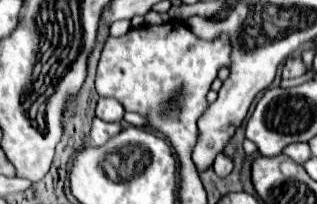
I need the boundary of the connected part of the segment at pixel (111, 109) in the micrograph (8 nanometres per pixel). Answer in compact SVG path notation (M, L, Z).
M100 97L98 107L96 107L96 117L108 123L122 123L124 117L124 107L116 103L116 99L110 97Z

